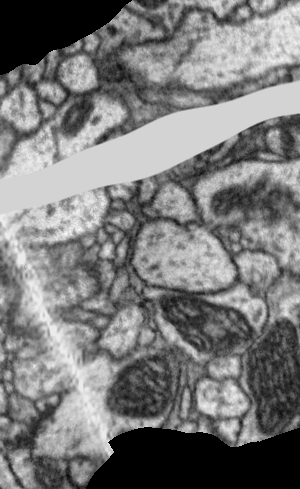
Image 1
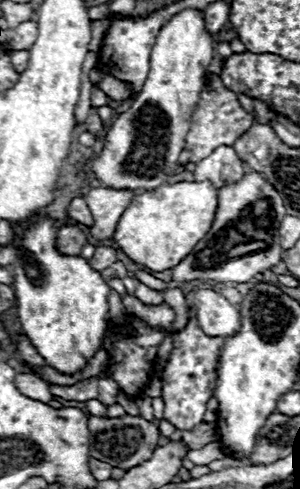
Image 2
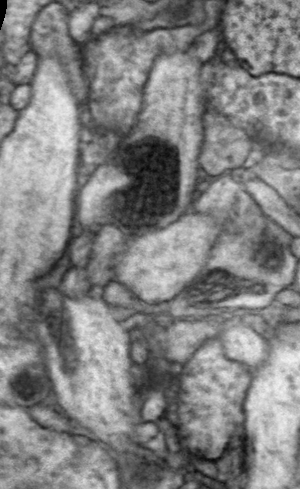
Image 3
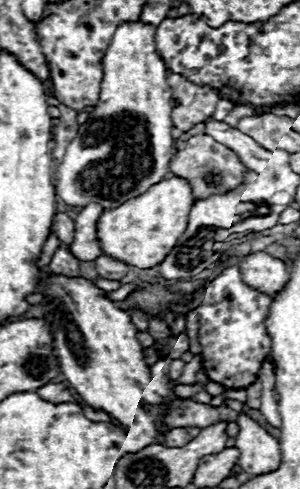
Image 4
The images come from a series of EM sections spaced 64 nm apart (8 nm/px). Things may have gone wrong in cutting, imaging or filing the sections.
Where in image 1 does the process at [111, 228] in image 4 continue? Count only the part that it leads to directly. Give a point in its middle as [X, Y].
[182, 257]

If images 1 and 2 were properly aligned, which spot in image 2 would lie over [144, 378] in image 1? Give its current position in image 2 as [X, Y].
[263, 311]

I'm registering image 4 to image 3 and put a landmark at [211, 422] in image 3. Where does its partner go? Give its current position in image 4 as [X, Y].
[237, 349]

